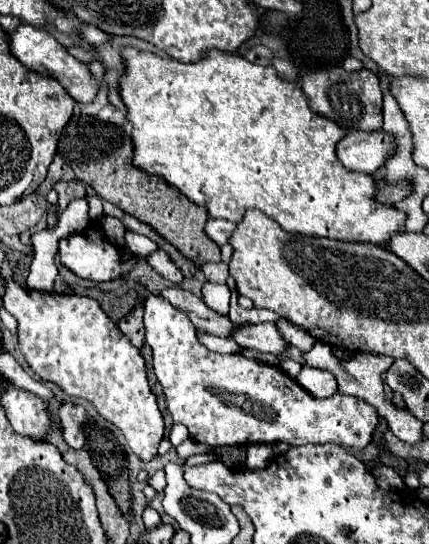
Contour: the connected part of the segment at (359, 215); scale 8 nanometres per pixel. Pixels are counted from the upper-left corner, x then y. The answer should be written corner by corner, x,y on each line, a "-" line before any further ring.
132,47
122,49
122,55
126,59
126,73
120,79
120,89
122,89
122,101
128,107
128,119
134,125
132,141
134,141
134,163
136,163
136,167
148,171
150,175
158,175
158,177
166,179
170,185
180,189
180,193
184,193
190,201
194,201
196,205
204,205
208,209
210,217
240,223
248,209
258,209
258,211
266,213
268,217
272,217
274,221
278,221
280,227
288,233
328,237
328,239
348,241
348,243
370,243
370,245
380,245
380,247
386,247
390,243
392,235
404,233
406,213
394,209
392,205
376,201
378,183
374,181
374,177
364,175
364,173
356,173
356,171
348,171
338,161
336,147
338,147
340,139
344,139
346,131
340,125
336,125
332,119
314,113
310,103
308,103
306,93
296,83
282,79
274,71
274,67
262,67
262,65
250,63
248,59
244,59
240,55
226,55
222,51
208,51
206,59
202,59
198,63
190,63
190,65
174,61
174,59
162,59
154,53
142,53
142,51
132,49

